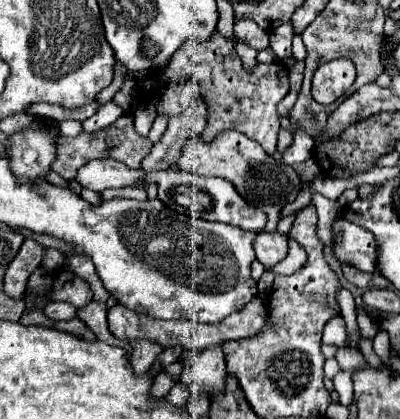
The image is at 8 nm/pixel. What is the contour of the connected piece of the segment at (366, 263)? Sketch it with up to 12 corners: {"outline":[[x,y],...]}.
{"outline":[[343,217],[331,223],[333,255],[341,265],[375,271],[377,243]]}

